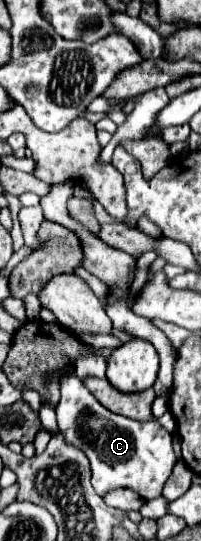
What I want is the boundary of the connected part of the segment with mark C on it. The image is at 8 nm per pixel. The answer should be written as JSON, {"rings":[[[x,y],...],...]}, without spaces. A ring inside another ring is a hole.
{"rings":[[[76,375],[62,379],[62,397],[56,417],[66,441],[78,445],[78,449],[86,453],[92,467],[92,485],[98,495],[114,487],[132,489],[146,501],[162,495],[162,487],[174,469],[176,455],[170,433],[158,421],[140,423],[108,411]]]}

